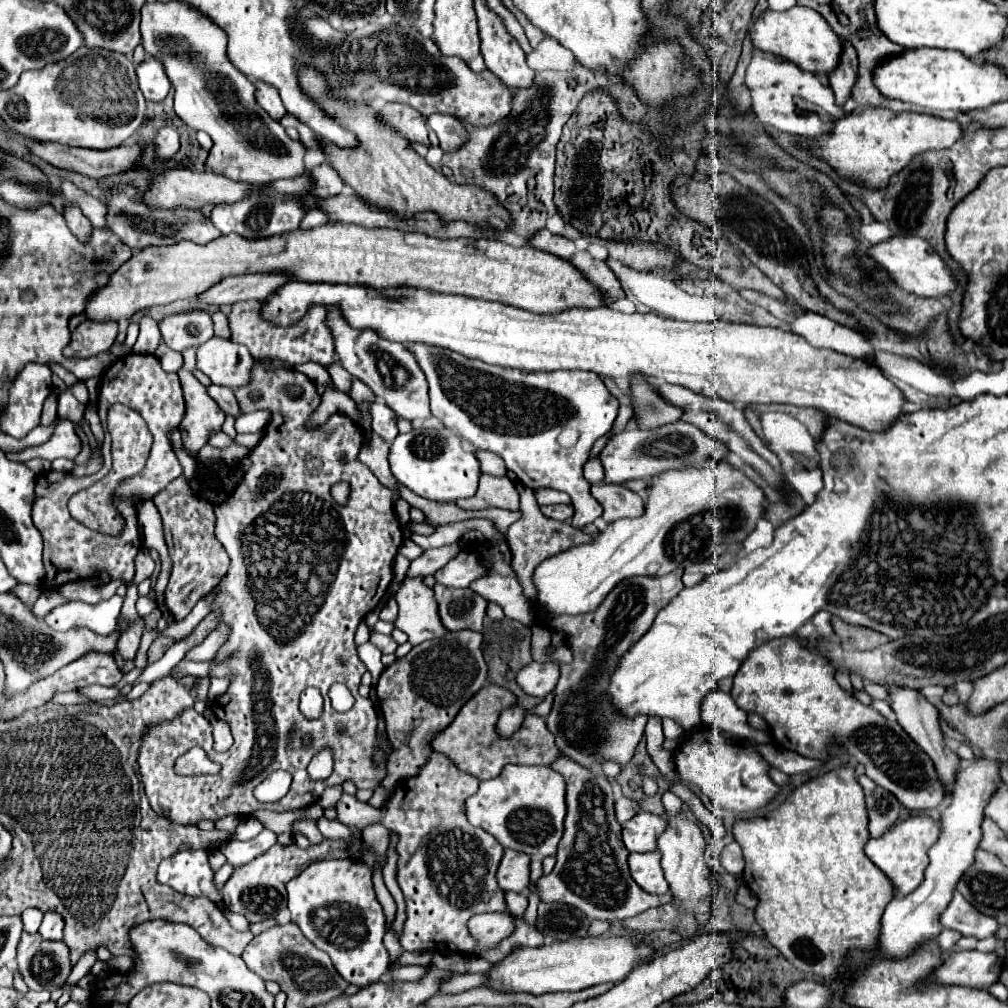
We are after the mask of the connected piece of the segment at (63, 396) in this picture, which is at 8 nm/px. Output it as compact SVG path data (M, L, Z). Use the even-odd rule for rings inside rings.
M61 392L59 394L59 412L57 414L61 418L79 422L83 418L83 410L85 410L85 406L81 406L81 402L77 402L77 398L71 392Z

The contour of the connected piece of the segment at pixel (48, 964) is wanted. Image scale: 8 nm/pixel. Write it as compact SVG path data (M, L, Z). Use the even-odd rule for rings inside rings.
M39 932L23 934L17 946L19 972L29 990L59 990L71 974L69 946L63 940L45 940Z

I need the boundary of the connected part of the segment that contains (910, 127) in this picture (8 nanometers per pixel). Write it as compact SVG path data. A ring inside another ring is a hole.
M867 108L861 114L845 114L837 120L831 140L813 142L805 140L801 146L811 148L817 156L827 160L841 176L863 182L867 188L887 186L909 158L925 150L949 148L961 136L961 128L955 120L937 118L921 112L893 112L885 108Z

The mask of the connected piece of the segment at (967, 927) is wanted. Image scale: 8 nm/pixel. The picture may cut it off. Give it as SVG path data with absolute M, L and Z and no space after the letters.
M955 892L947 910L941 914L941 924L943 924L943 928L957 930L963 936L973 936L977 940L991 938L999 930L997 918L979 912L959 892Z

